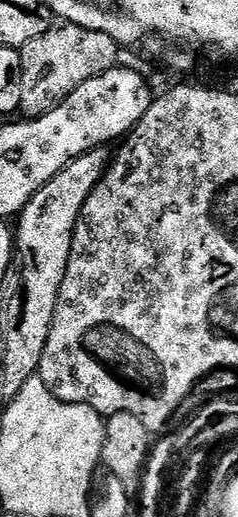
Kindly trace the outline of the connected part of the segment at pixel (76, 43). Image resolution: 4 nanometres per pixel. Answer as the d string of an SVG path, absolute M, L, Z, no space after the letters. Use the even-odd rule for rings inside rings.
M60 22L51 27L49 33L41 33L37 41L29 41L29 45L21 48L21 69L23 70L23 91L19 111L26 118L36 119L49 113L77 85L105 73L110 67L120 62L121 48L109 33L101 33L93 29L83 29L81 25Z

